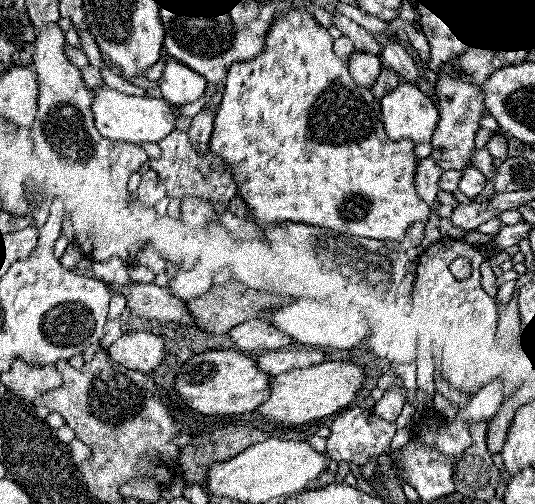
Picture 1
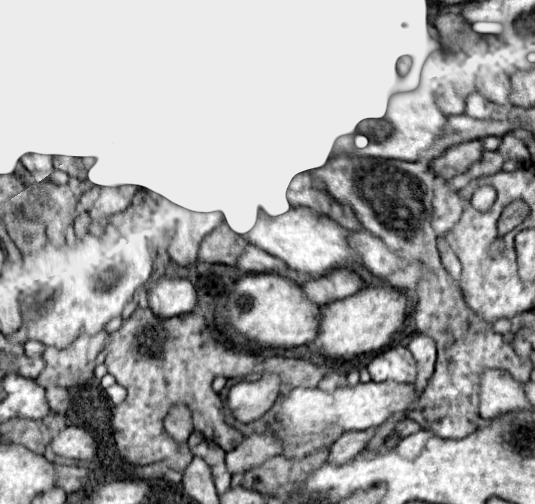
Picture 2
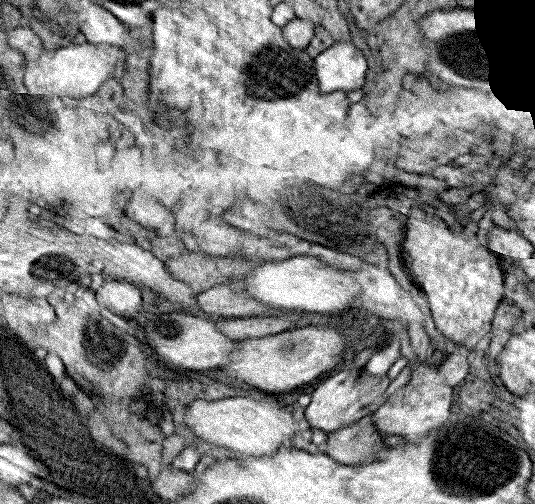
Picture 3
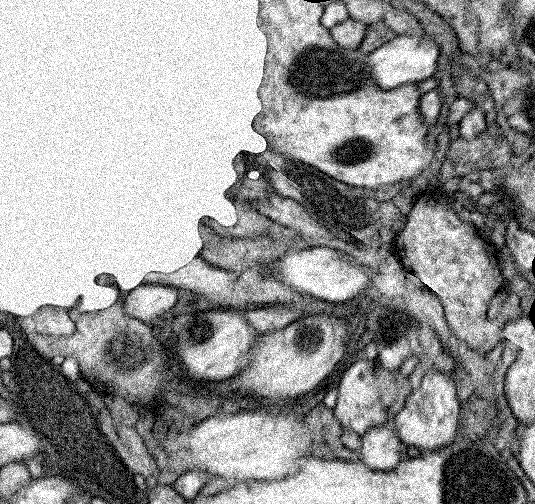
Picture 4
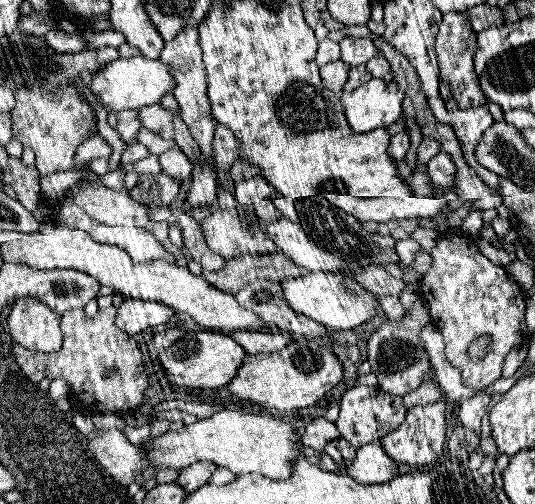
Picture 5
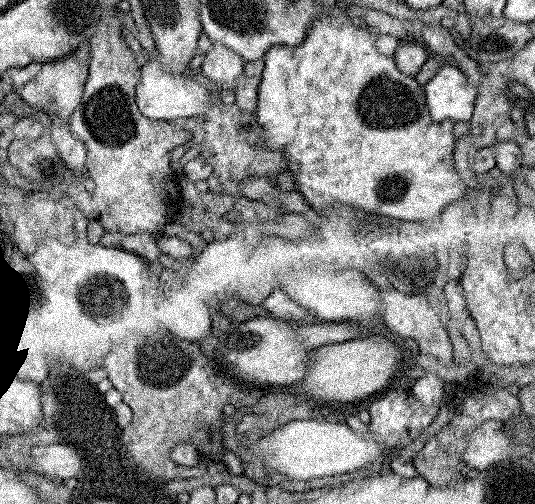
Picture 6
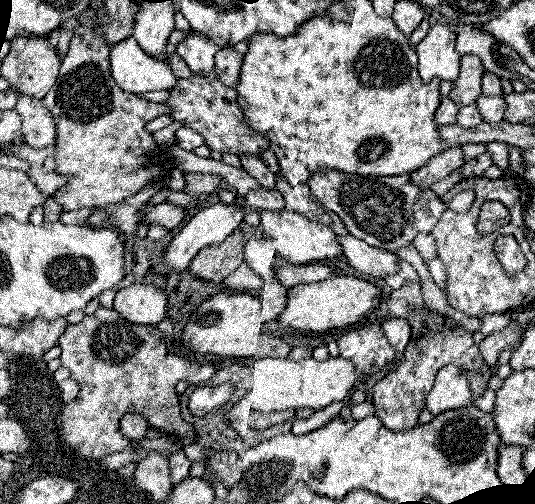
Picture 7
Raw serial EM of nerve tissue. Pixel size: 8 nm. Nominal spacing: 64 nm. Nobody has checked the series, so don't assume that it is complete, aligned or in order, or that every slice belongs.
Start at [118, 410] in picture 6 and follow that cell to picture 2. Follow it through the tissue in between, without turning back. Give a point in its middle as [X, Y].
[116, 393]

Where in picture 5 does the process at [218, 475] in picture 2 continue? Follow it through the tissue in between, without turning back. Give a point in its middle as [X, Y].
[197, 475]

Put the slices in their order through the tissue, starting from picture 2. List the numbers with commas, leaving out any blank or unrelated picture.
2, 7, 6, 1, 3, 4, 5

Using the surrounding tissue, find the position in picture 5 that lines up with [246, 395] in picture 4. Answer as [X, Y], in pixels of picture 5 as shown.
[247, 399]

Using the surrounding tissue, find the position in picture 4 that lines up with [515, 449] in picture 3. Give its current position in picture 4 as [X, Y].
[511, 479]

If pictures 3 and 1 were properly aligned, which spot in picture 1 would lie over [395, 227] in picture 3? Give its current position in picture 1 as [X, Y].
[409, 271]

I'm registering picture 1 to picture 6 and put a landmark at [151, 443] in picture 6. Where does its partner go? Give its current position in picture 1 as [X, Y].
[105, 478]

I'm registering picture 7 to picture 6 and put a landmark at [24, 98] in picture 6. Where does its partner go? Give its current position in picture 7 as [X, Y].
[2, 72]

